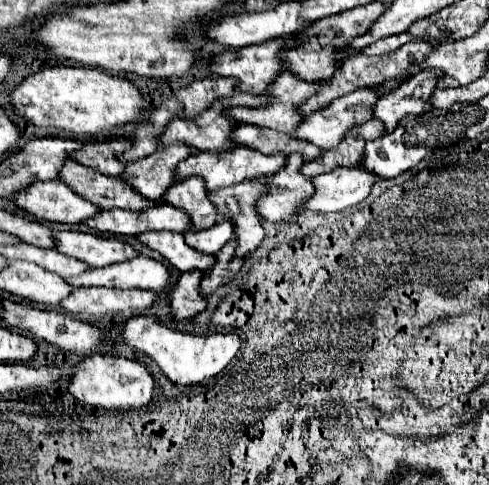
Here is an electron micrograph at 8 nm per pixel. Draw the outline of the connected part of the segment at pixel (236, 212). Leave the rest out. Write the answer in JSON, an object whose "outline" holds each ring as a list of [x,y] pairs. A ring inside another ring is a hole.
{"outline":[[[254,179],[254,181],[242,181],[238,185],[208,193],[218,213],[224,219],[230,219],[234,225],[234,235],[238,241],[234,257],[246,257],[250,251],[254,251],[260,245],[264,237],[260,215],[256,213],[256,201],[260,193],[264,193],[264,189],[266,189],[264,181]],[[230,199],[232,199],[232,209],[228,211]]]}

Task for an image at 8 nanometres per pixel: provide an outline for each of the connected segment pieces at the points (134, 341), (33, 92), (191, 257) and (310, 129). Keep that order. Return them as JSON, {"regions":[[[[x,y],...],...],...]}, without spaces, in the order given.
{"regions":[[[[156,317],[128,319],[124,323],[122,337],[128,347],[142,351],[152,361],[156,361],[160,371],[178,385],[194,385],[218,375],[222,369],[226,369],[226,365],[232,361],[232,357],[240,349],[240,337],[236,333],[210,333],[210,335],[180,333],[162,325]]],[[[50,67],[26,77],[10,93],[12,109],[28,123],[42,127],[42,115],[54,129],[66,129],[78,137],[92,137],[104,129],[136,121],[142,115],[142,95],[134,83],[112,77],[92,67]]],[[[144,231],[136,237],[140,243],[150,247],[152,251],[160,253],[172,267],[178,271],[208,271],[212,269],[212,257],[206,257],[204,253],[196,253],[194,249],[188,249],[184,243],[184,237],[180,233],[172,231]]],[[[358,89],[354,93],[338,97],[328,107],[304,117],[292,137],[314,143],[324,151],[332,149],[342,141],[344,133],[352,125],[372,119],[368,105],[372,105],[376,99],[378,97],[372,97],[372,89]]]]}

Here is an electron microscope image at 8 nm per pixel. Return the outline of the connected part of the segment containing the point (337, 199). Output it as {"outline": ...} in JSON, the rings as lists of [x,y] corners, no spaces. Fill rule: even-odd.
{"outline":[[[336,167],[330,173],[322,173],[312,179],[314,193],[308,201],[304,201],[302,209],[336,213],[346,207],[358,205],[370,195],[370,189],[376,181],[378,177],[372,177],[372,173],[368,173],[366,169]]]}

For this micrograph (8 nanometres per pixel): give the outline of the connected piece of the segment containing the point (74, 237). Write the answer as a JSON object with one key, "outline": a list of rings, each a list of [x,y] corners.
{"outline":[[[54,231],[54,249],[66,257],[84,261],[90,267],[106,267],[140,255],[136,249],[118,239],[80,231]]]}

